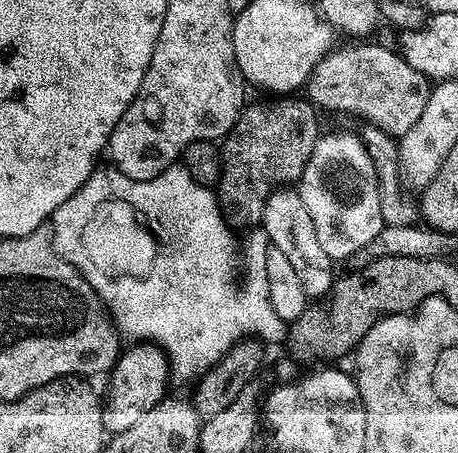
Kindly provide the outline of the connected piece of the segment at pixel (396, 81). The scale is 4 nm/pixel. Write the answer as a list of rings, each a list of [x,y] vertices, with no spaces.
[[[351,42],[348,48],[336,47],[316,64],[305,85],[306,99],[316,109],[348,112],[360,116],[370,127],[380,128],[386,136],[400,138],[420,118],[429,100],[432,85],[398,51],[383,44]]]

